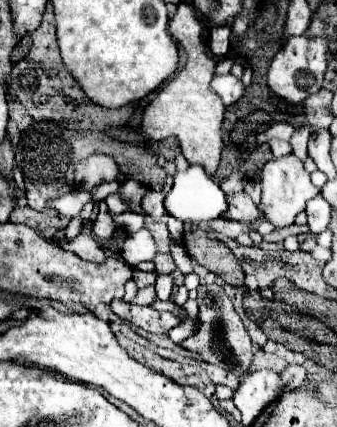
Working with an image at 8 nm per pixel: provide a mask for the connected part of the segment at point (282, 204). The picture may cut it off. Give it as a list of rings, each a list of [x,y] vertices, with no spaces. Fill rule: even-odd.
[[[286,155],[282,159],[274,159],[264,165],[262,169],[262,201],[260,211],[266,221],[270,221],[274,227],[286,227],[294,223],[294,217],[304,211],[306,201],[316,197],[320,189],[316,189],[310,181],[310,175],[304,171],[304,163],[294,157]]]

